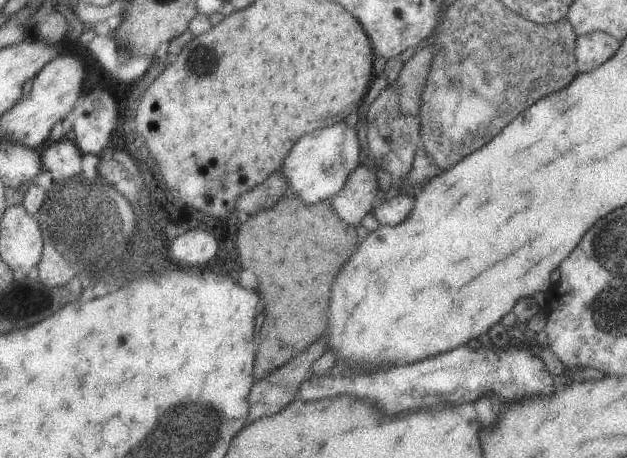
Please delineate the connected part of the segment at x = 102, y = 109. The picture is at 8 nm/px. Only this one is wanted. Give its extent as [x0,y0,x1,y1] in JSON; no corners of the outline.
[72,86,118,154]

